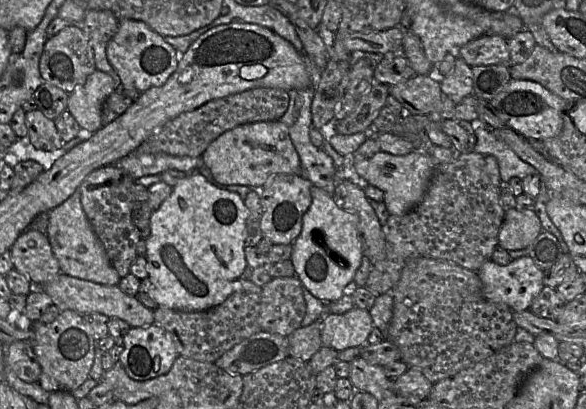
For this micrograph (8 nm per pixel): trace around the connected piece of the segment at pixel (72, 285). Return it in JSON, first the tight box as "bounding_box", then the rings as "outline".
{"bounding_box":[34,272,155,327],"outline":[[[60,272],[48,283],[41,287],[34,286],[34,288],[41,288],[43,291],[45,291],[51,297],[53,304],[55,304],[61,311],[73,310],[81,315],[86,313],[101,313],[107,315],[109,318],[115,317],[122,319],[130,324],[131,327],[142,327],[155,324],[154,310],[146,307],[136,296],[131,296],[123,292],[118,285],[99,284],[92,281],[72,277],[64,274],[63,272]]]}

